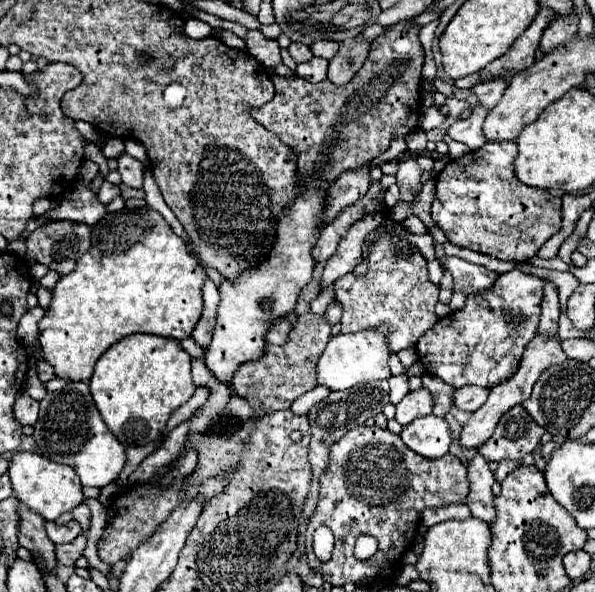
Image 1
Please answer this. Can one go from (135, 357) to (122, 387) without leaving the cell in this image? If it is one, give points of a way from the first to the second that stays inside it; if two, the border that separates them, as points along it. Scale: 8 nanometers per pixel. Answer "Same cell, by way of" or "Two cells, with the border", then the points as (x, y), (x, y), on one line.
Same cell, by way of (127, 383)

